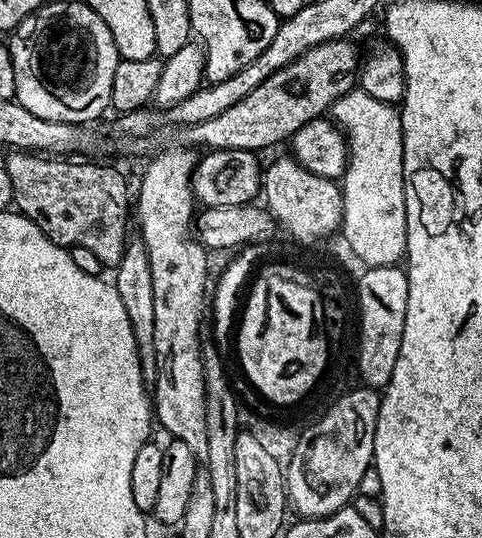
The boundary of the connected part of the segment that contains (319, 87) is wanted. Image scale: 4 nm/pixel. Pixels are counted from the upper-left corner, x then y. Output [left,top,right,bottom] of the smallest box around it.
[177,38,360,153]

